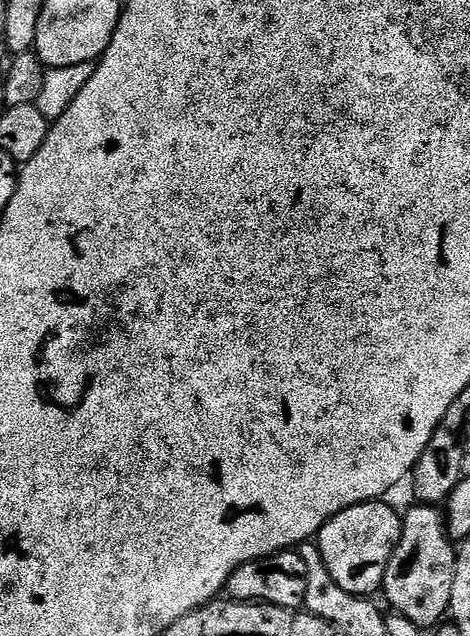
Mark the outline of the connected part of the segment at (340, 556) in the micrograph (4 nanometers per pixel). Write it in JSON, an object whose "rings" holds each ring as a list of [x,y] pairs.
{"rings":[[[386,501],[362,502],[342,510],[319,530],[317,545],[333,580],[345,588],[345,592],[371,596],[382,591],[389,560],[399,543],[403,531],[400,511],[386,506]]]}

